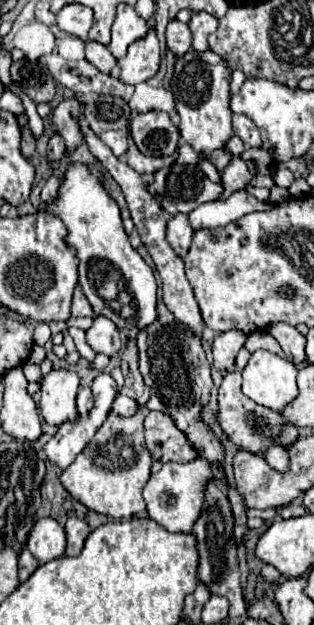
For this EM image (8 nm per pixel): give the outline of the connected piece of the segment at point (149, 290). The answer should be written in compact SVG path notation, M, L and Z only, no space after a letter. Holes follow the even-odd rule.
M69 165L69 171L61 181L57 199L47 203L45 211L59 217L69 231L67 243L75 247L79 257L79 283L85 297L93 305L95 315L105 315L119 329L129 331L141 331L151 325L157 319L157 283L153 277L153 269L131 247L129 237L123 231L119 207L101 187L97 177L93 177L85 165ZM103 271L109 271L115 279L115 297L105 297L101 293L107 281L107 275L101 275Z

